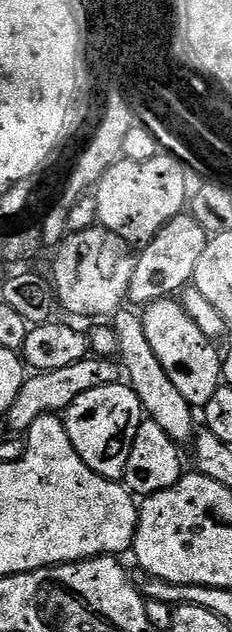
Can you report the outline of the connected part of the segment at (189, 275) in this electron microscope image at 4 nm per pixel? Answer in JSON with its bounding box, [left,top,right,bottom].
[128,213,210,305]

